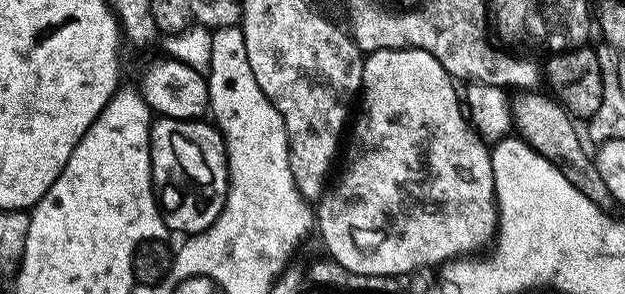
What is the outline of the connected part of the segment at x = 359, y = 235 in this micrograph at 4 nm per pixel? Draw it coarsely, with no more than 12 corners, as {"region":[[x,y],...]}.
{"region":[[425,50],[364,59],[314,222],[410,274],[498,228],[489,143]]}

